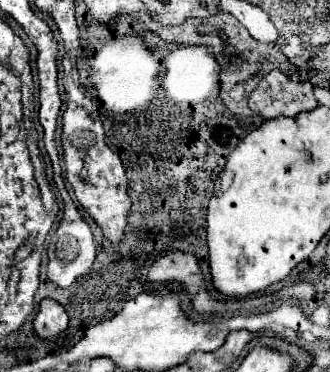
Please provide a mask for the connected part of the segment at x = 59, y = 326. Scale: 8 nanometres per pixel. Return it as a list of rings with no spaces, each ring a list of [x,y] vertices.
[[[50,298],[40,302],[40,312],[34,318],[34,334],[40,340],[50,340],[68,328],[68,314],[66,310]]]

